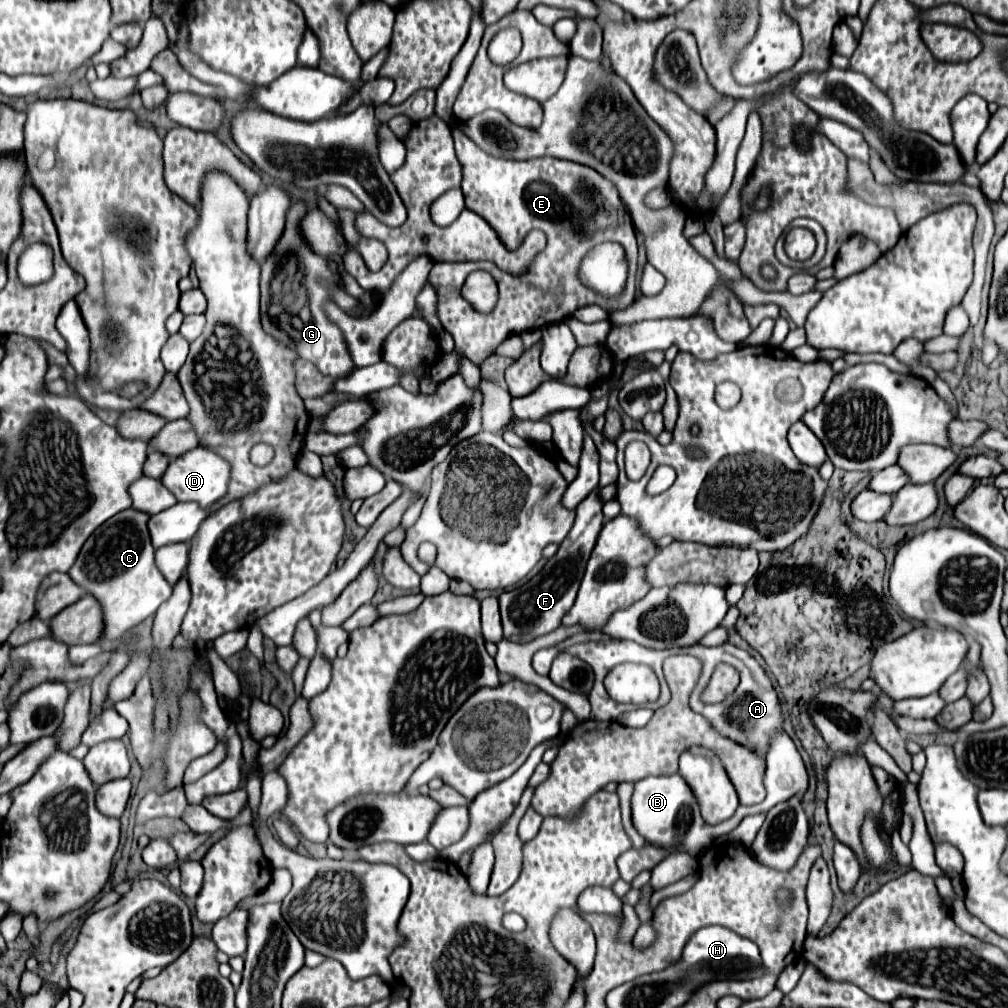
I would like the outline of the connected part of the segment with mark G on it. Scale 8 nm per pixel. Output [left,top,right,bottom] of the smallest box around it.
[261,200,355,378]

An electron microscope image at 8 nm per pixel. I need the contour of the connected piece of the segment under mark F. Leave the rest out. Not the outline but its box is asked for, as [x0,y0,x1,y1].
[499,492,605,644]

